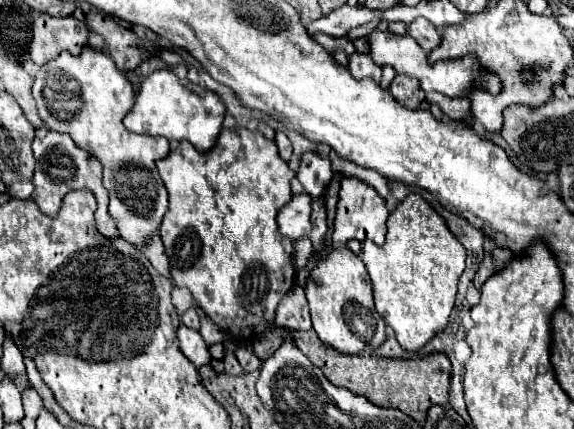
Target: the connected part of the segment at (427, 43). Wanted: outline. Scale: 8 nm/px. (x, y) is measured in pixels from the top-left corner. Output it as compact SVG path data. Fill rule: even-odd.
M418 17L416 21L412 21L408 25L408 33L410 33L410 37L416 39L416 43L422 45L422 49L426 53L434 51L438 47L438 43L440 43L440 31L424 17Z

